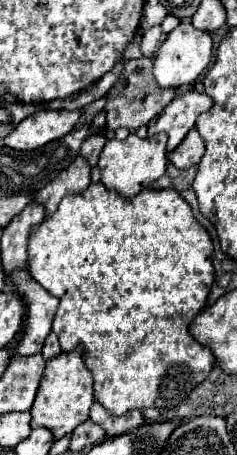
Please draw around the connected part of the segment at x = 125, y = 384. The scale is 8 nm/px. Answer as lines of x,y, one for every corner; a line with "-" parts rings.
90,184
78,196
68,194
60,202
58,210
32,230
28,244
30,274
40,286
44,286
52,296
60,300
52,330
58,334
64,352
70,352
76,346
84,350
84,364
94,376
94,398
98,404
102,404
108,410
110,416
122,416
128,410
144,410
144,408
160,408
160,410
176,408
180,402
184,402
190,390
194,390
200,382
204,382
204,378
208,378
208,374
212,372
216,358
210,354
208,346
198,344
190,334
190,322
204,310
208,294
214,284
212,252
214,252
212,238
208,236
206,228
198,224
198,220
192,214
192,208
180,198
180,194
176,194
176,190
144,190
136,194
132,200
124,200
114,190
108,190
104,184

